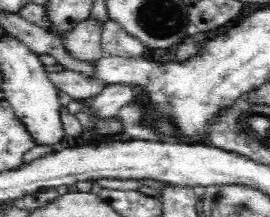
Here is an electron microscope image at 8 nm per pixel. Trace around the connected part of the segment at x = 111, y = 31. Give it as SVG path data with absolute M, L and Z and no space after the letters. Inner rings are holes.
M108 20L103 28L101 49L104 56L138 57L149 53L138 39L124 31L115 21Z

